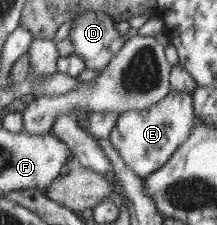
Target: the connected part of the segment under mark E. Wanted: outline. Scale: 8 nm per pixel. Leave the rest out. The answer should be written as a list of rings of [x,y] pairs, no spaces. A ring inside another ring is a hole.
[[[171,90],[163,100],[159,100],[146,110],[129,110],[120,114],[109,140],[127,164],[127,168],[135,176],[146,178],[159,170],[185,142],[195,124],[195,116],[192,93]]]

